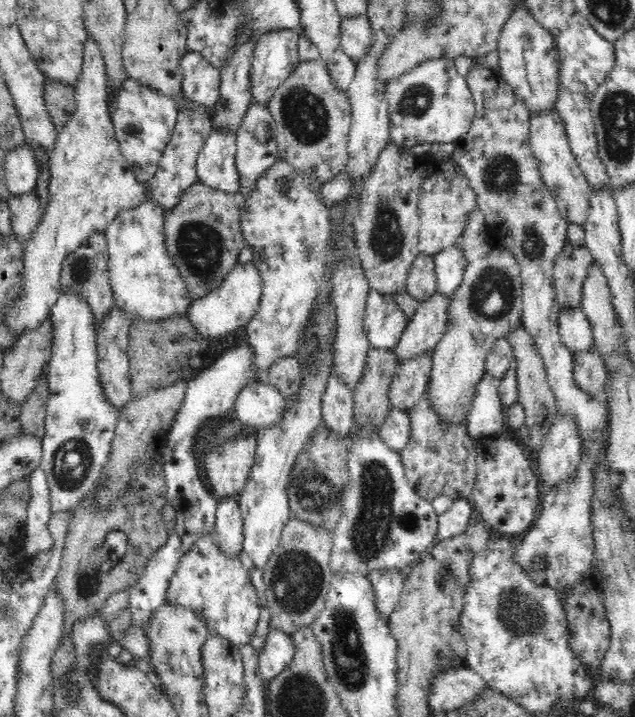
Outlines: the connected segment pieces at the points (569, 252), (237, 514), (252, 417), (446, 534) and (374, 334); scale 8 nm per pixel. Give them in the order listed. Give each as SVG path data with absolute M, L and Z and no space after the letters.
M570 241L566 242L563 251L555 258L552 279L555 299L562 308L582 306L584 280L593 262L592 253L585 244L576 246Z
M239 495L218 500L215 514L215 539L226 555L242 554L243 516L239 509Z
M256 380L238 393L232 416L247 427L269 429L280 424L286 408L287 401L275 386Z
M456 499L448 506L446 512L439 514L438 532L434 537L435 542L450 538L464 532L472 516L474 506L466 499Z
M371 290L368 294L364 331L371 349L394 350L408 327L409 318L391 294Z

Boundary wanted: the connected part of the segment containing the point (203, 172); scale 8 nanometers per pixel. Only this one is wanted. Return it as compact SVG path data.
M214 127L197 156L197 178L206 186L227 193L240 190L236 168L237 133Z

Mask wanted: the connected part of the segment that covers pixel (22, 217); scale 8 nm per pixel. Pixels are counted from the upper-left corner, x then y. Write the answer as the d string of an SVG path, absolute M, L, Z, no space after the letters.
M36 191L20 196L11 196L7 203L12 213L12 234L26 241L40 224L45 208L42 207Z

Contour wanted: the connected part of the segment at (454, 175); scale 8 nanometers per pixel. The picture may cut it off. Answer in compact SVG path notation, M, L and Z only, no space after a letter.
M431 152L422 155L413 155L413 160L407 157L411 172L422 172L420 186L420 230L419 252L430 255L432 258L446 247L456 245L456 241L463 233L468 215L476 209L477 196L469 185L468 177L463 173L458 163L450 158L437 159Z

